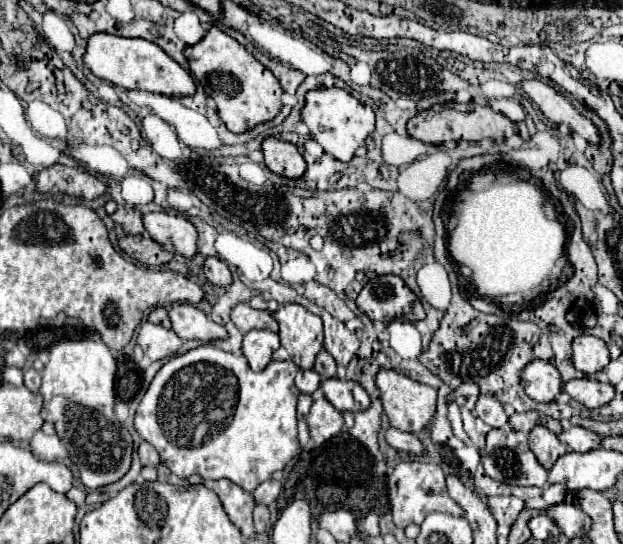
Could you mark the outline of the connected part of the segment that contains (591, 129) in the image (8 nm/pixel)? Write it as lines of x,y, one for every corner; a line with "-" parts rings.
524,81
522,85
524,93
538,105
538,109
556,125
566,125
578,135
582,135
588,143
598,143
600,135
596,125
582,117
570,101
566,101
554,87
542,83
542,81

